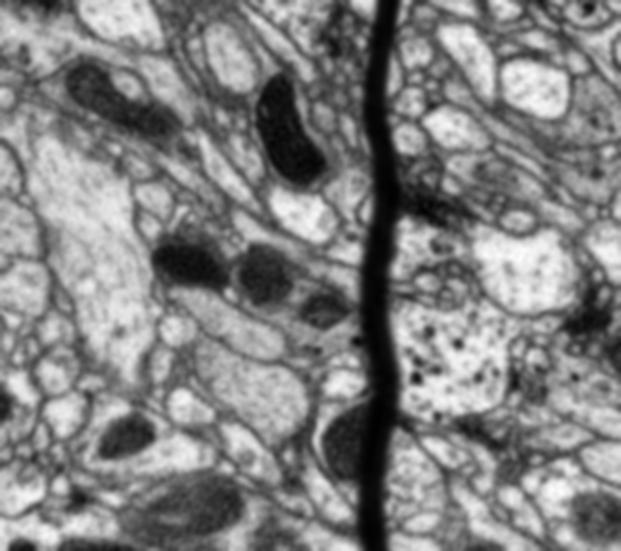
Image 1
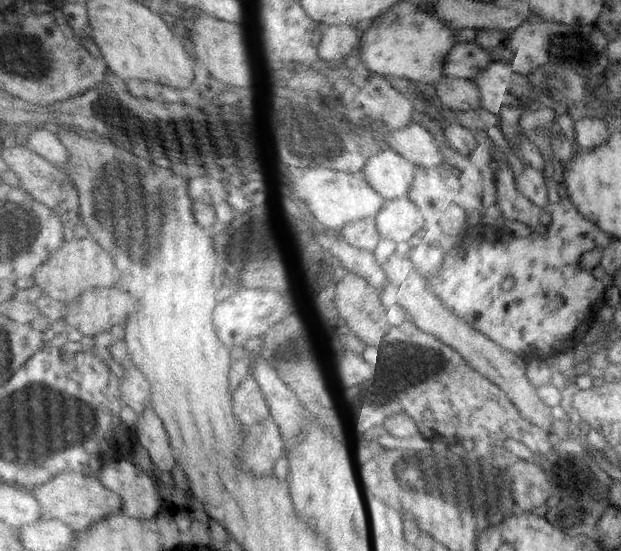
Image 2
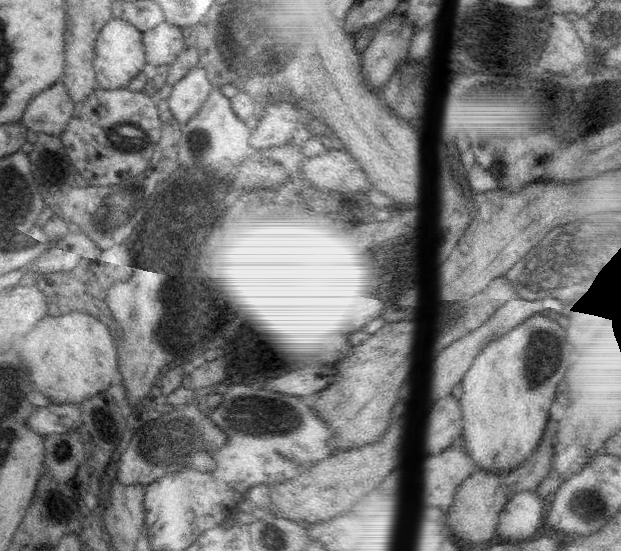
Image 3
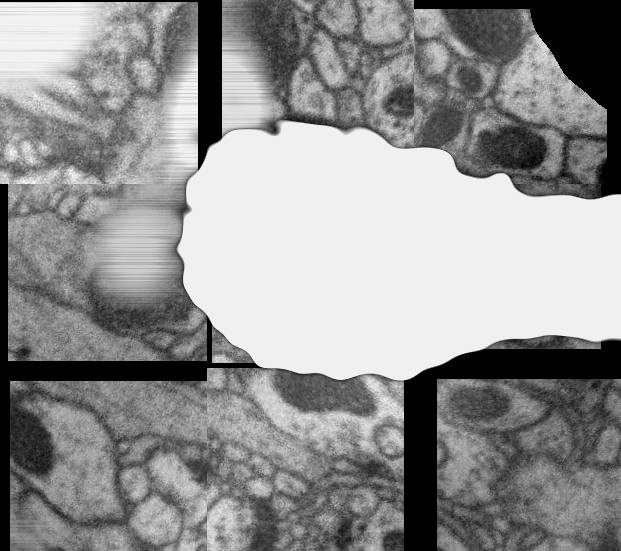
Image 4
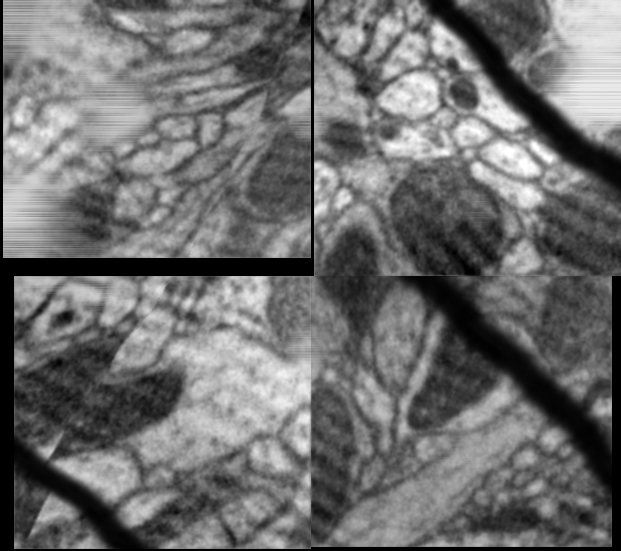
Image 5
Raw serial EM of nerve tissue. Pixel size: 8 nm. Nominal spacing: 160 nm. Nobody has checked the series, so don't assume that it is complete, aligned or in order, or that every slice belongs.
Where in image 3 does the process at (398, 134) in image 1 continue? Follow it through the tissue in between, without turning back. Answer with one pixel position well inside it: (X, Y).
(164, 43)

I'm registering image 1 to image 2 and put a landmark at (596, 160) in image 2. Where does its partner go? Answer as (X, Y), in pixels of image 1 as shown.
(521, 255)

